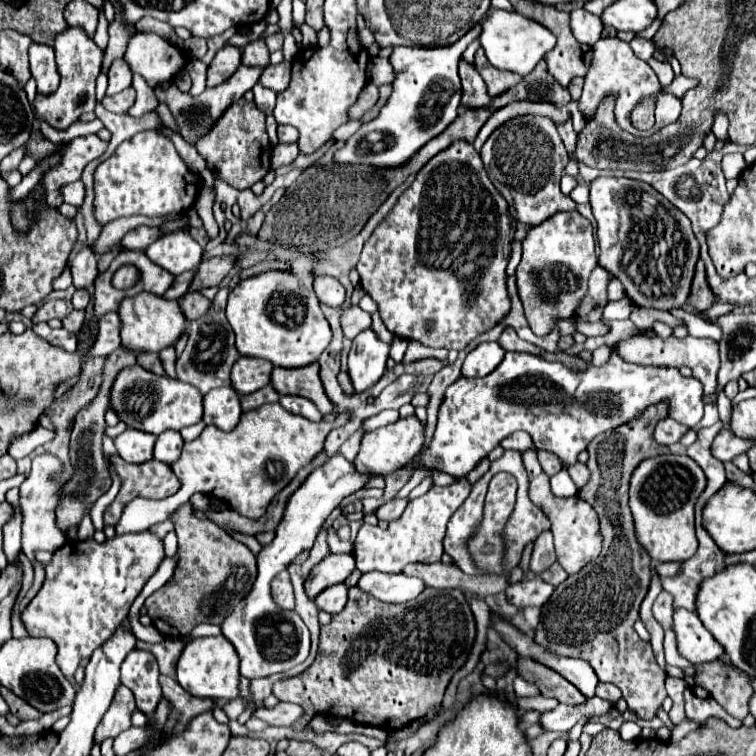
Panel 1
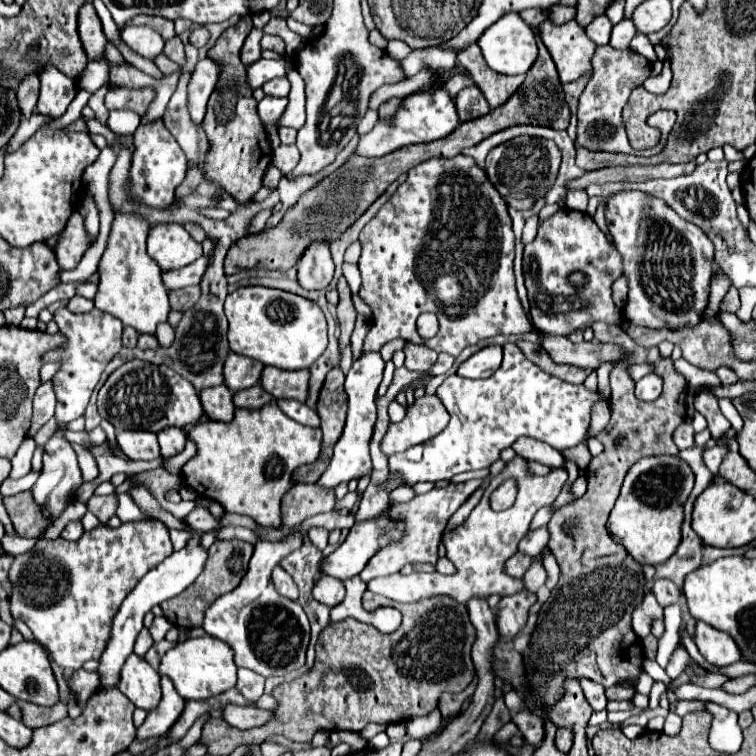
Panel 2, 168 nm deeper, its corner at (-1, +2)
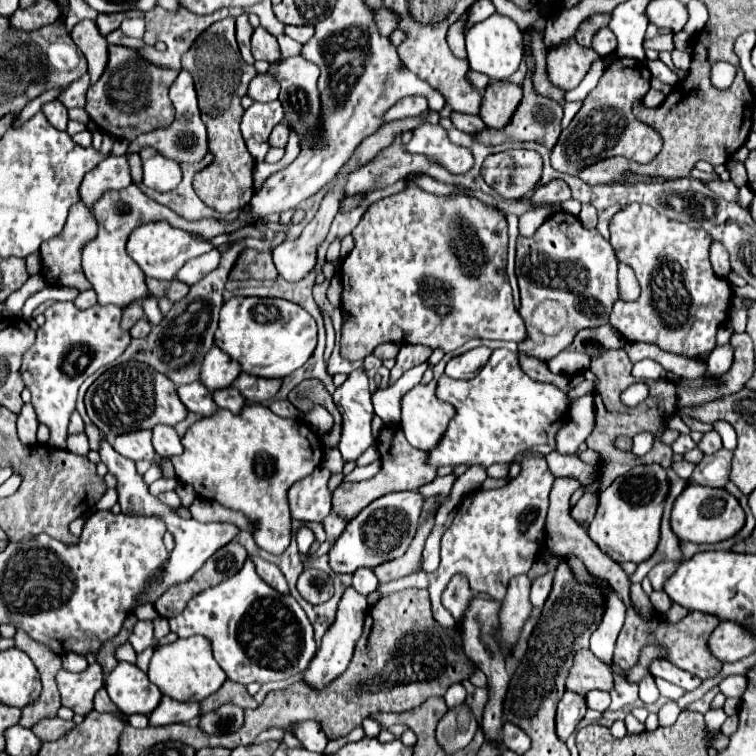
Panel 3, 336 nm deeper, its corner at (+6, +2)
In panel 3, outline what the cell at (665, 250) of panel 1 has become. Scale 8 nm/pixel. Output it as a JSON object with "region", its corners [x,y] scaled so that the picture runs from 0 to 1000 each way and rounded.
{"region":[[[832,270],[816,280],[808,291],[808,325],[816,344],[832,349],[840,357],[840,365],[848,376],[848,392],[840,399],[819,397],[811,405],[806,429],[829,450],[829,452],[861,452],[874,463],[903,468],[911,474],[930,474],[946,460],[948,437],[964,423],[964,405],[970,394],[967,376],[959,368],[948,368],[938,347],[940,312],[933,304],[917,304],[903,294],[885,291],[874,286],[856,270]]]}

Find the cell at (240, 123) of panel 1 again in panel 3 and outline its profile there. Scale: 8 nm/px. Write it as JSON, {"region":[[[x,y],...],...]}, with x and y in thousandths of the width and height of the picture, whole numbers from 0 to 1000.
{"region":[[[298,24],[279,32],[255,61],[239,74],[239,87],[253,95],[261,116],[261,132],[266,156],[276,177],[276,198],[284,206],[284,214],[263,228],[255,238],[261,259],[290,283],[303,283],[319,278],[332,265],[335,254],[335,209],[327,201],[316,164],[321,153],[319,130],[327,124],[329,108],[340,101],[337,87],[319,79],[313,53],[311,53],[311,24]]]}

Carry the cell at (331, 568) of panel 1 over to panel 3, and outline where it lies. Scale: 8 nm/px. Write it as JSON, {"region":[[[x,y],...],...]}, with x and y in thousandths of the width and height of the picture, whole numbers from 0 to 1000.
{"region":[[[520,651],[493,661],[456,696],[454,706],[435,728],[438,751],[451,759],[467,759],[472,751],[493,751],[536,733],[552,704],[560,667],[562,659],[552,651]]]}

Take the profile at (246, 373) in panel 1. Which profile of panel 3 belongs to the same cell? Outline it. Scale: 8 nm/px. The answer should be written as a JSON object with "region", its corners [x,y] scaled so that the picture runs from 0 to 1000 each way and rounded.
{"region":[[[282,458],[276,468],[271,468],[271,476],[266,479],[266,508],[276,516],[292,516],[308,508],[308,503],[316,497],[319,484],[306,476],[295,463]]]}

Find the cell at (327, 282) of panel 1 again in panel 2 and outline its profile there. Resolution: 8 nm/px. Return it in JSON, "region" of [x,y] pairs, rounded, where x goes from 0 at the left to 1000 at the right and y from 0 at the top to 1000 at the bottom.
{"region":[[[413,320],[397,349],[394,373],[405,384],[431,384],[442,368],[442,347],[431,320]]]}

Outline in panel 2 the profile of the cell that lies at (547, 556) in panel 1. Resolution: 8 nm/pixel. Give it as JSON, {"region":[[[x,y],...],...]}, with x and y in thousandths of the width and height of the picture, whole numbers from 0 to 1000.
{"region":[[[706,741],[698,757],[693,759],[693,778],[701,783],[709,783],[722,770],[722,751],[717,741]]]}

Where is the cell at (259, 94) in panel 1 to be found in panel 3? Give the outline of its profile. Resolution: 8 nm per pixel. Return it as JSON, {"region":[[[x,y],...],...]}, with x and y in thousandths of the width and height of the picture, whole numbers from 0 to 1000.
{"region":[[[369,132],[351,135],[351,138],[335,135],[335,140],[324,146],[319,172],[321,172],[327,198],[337,214],[345,214],[351,209],[356,198],[353,185],[356,185],[358,169],[372,159],[374,159],[374,143]]]}

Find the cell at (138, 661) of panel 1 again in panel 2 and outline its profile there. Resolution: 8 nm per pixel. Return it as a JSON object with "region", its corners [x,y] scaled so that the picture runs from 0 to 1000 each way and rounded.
{"region":[[[177,862],[167,870],[159,889],[159,915],[167,918],[177,934],[190,937],[193,942],[204,939],[212,929],[212,892],[190,870]]]}

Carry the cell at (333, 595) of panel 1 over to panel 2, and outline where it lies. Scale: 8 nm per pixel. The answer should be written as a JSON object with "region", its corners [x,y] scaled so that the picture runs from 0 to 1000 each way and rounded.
{"region":[[[423,762],[415,772],[413,780],[415,791],[431,802],[444,802],[450,799],[450,794],[455,794],[455,772],[447,765],[437,765],[437,762]]]}

